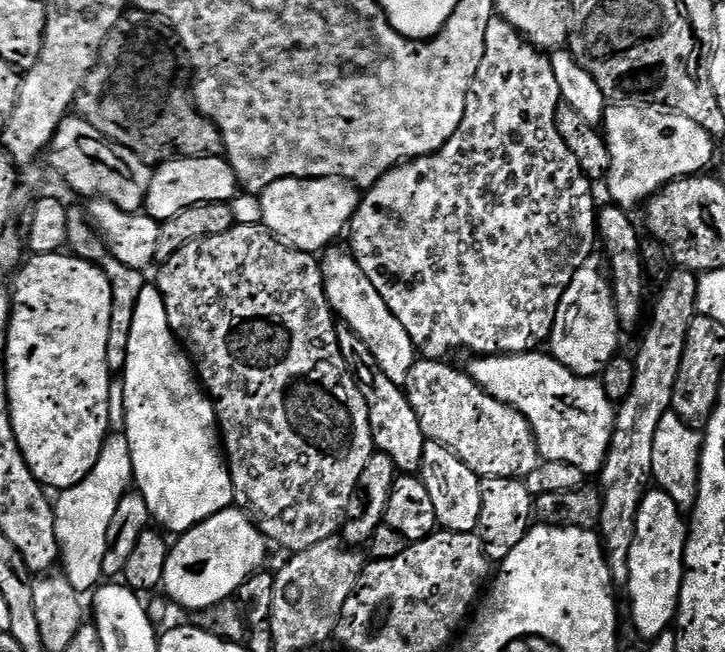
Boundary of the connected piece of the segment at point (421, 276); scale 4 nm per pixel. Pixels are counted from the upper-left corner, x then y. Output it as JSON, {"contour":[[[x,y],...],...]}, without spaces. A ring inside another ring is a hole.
{"contour":[[[493,18],[486,30],[486,50],[482,50],[482,63],[478,66],[478,74],[474,74],[470,95],[466,98],[466,114],[458,130],[454,130],[454,138],[428,156],[420,156],[390,169],[363,193],[350,225],[351,254],[358,266],[362,266],[366,278],[370,278],[374,290],[382,294],[382,302],[390,306],[390,314],[402,322],[406,334],[410,334],[412,345],[423,359],[447,357],[447,352],[455,348],[469,348],[476,356],[513,356],[516,352],[539,349],[552,334],[556,311],[562,302],[562,294],[566,294],[566,286],[570,286],[582,262],[589,260],[597,251],[598,203],[592,197],[594,184],[580,169],[574,154],[570,154],[570,146],[562,142],[562,134],[558,134],[556,111],[561,102],[558,78],[554,78],[551,59],[541,49],[529,44],[517,28],[510,26],[510,22]]]}

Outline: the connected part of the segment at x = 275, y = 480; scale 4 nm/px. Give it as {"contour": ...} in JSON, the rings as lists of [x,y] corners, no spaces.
{"contour":[[[235,223],[230,230],[226,230],[226,234],[214,234],[214,238],[198,238],[182,246],[178,254],[163,261],[159,268],[160,273],[154,277],[154,283],[162,294],[162,302],[166,302],[166,318],[170,322],[170,330],[188,353],[204,391],[208,393],[208,399],[216,408],[216,422],[220,430],[222,451],[228,462],[228,473],[237,497],[241,501],[244,499],[243,507],[255,517],[256,529],[263,534],[269,545],[276,547],[277,544],[278,547],[285,548],[285,553],[288,554],[310,550],[310,546],[318,546],[318,542],[333,539],[345,523],[344,515],[347,514],[352,499],[357,499],[359,478],[374,449],[366,398],[362,398],[352,371],[346,366],[338,346],[338,320],[326,298],[320,260],[313,253],[283,244],[263,223]]]}

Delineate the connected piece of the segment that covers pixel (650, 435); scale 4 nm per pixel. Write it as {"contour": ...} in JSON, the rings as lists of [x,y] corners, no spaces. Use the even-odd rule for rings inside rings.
{"contour":[[[672,270],[664,280],[660,293],[656,296],[656,305],[651,305],[652,321],[648,324],[648,333],[640,344],[640,349],[634,355],[636,373],[634,387],[630,394],[618,406],[614,434],[610,438],[608,453],[604,459],[604,466],[598,473],[598,487],[602,498],[602,514],[598,525],[599,535],[602,537],[604,555],[608,558],[608,566],[612,575],[612,583],[616,586],[627,585],[628,563],[630,562],[630,546],[634,546],[634,530],[640,503],[650,490],[652,480],[652,463],[654,462],[654,434],[658,431],[658,422],[667,412],[672,411],[674,398],[674,382],[678,378],[678,366],[682,366],[682,350],[686,346],[686,330],[690,330],[690,322],[698,314],[698,276],[687,270]]]}

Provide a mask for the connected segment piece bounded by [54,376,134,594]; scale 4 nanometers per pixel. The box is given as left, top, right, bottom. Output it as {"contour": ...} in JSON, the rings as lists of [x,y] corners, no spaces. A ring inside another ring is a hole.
{"contour":[[[113,377],[110,384],[110,409],[108,428],[112,435],[104,441],[102,454],[94,462],[94,470],[78,482],[78,486],[65,488],[55,497],[56,538],[60,546],[59,563],[64,566],[62,574],[74,586],[77,594],[91,593],[97,587],[102,558],[106,554],[106,542],[110,522],[118,510],[118,502],[133,487],[132,455],[130,442],[123,435],[125,430],[125,384],[123,377]]]}

